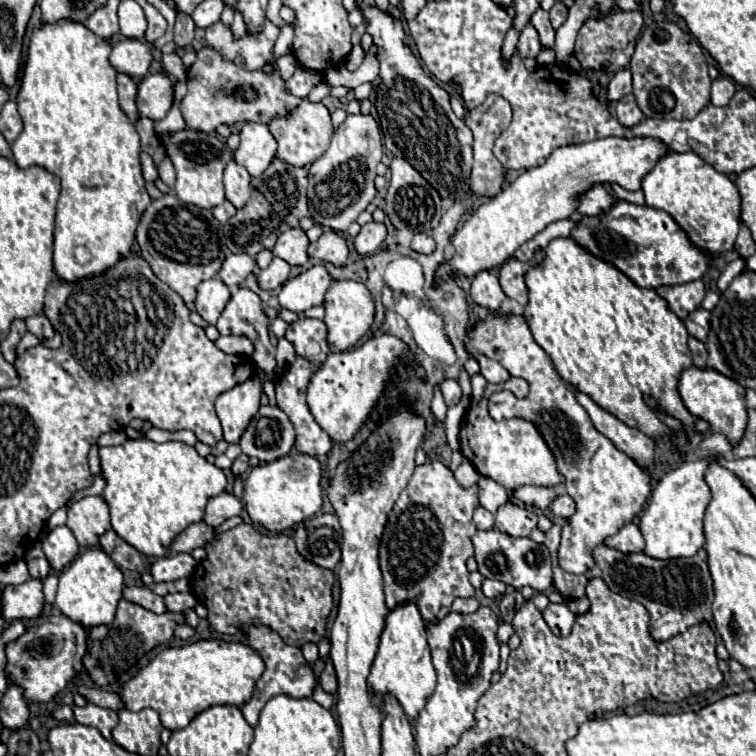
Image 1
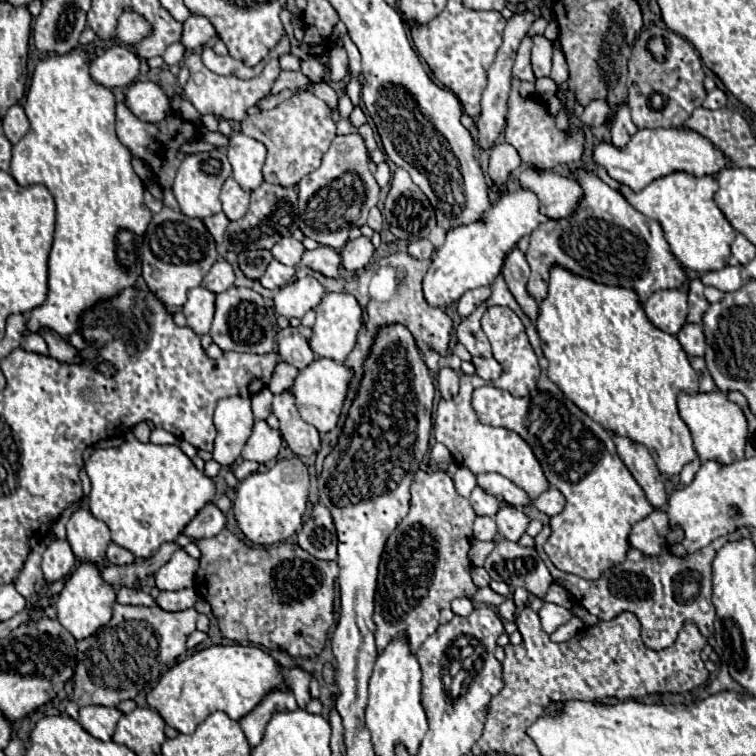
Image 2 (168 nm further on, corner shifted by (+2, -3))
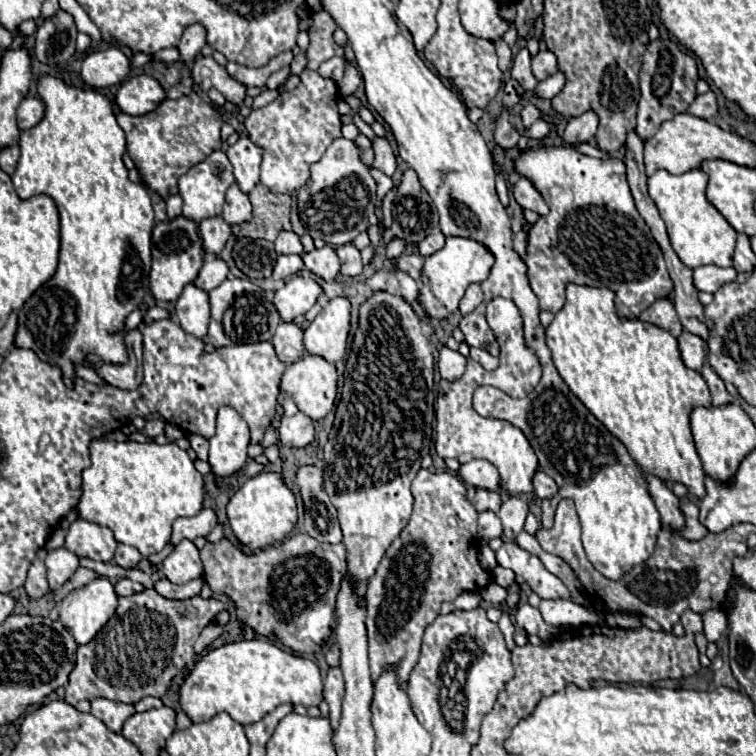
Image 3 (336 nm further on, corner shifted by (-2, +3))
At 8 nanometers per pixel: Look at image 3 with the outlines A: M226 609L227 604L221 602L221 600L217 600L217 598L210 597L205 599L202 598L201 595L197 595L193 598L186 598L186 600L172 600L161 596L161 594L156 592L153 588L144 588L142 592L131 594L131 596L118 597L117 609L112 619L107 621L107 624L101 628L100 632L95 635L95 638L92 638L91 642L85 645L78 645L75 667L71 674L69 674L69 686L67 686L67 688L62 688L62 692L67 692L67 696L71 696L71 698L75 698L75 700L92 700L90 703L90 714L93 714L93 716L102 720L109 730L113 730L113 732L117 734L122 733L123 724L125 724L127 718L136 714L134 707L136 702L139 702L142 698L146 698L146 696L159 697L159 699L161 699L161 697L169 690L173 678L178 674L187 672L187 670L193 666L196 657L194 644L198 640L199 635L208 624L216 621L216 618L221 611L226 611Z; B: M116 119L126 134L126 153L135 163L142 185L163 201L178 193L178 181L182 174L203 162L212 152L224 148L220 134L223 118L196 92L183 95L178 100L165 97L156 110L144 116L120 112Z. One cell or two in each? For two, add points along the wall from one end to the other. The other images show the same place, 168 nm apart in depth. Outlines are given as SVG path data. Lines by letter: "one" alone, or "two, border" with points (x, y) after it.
A: two, border (92, 700), (95, 697), (106, 697), (133, 705)
B: one

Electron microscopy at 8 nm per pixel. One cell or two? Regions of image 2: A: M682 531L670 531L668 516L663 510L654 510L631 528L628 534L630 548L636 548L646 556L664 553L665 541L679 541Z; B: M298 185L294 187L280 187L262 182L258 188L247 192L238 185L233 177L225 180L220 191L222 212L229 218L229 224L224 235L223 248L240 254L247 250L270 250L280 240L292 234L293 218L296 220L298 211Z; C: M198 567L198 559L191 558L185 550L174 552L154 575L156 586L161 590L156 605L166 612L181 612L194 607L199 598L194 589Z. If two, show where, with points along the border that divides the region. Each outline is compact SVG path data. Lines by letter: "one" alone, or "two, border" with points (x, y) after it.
A: one
B: two, border (250, 192), (246, 211), (239, 219), (230, 221)
C: two, border (193, 587), (177, 589), (161, 591)

